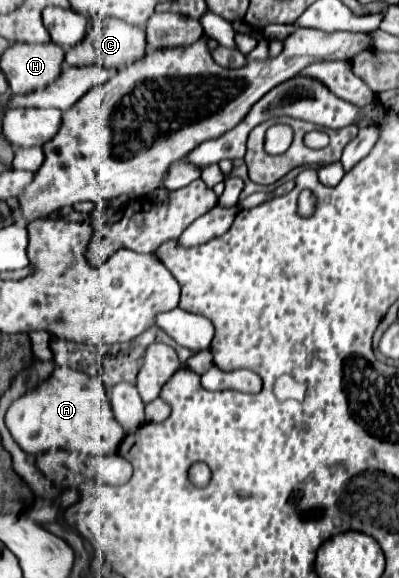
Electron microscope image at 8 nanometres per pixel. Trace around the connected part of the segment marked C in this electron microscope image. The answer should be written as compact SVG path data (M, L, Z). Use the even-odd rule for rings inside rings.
M100 18L92 20L90 32L82 44L70 48L66 52L68 66L84 66L84 64L98 64L108 70L122 70L146 56L146 30L138 26L130 26L116 18Z

